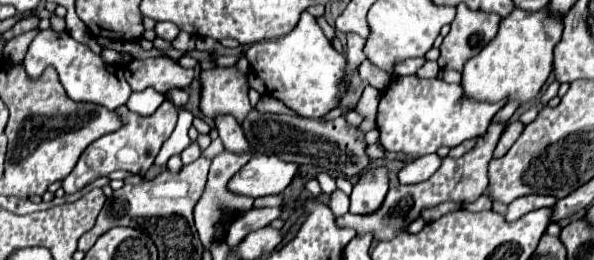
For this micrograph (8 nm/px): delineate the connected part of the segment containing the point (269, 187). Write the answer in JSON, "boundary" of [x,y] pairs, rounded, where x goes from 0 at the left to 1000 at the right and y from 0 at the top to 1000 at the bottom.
{"boundary":[[[431,592],[401,669],[394,669],[384,700],[384,731],[424,762],[471,746],[498,677],[502,638],[485,631],[471,608],[455,608],[444,592]]]}

